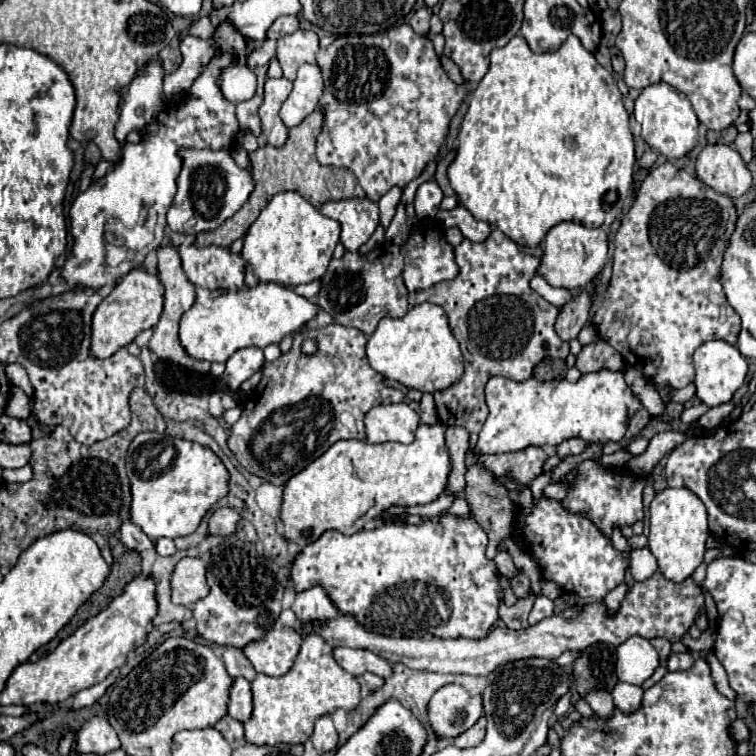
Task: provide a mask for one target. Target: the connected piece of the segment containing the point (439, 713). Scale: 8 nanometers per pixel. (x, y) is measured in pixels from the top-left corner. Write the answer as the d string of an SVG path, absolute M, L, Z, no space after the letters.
M447 683L429 701L429 723L439 737L455 737L477 723L483 713L481 695L469 695L459 683Z

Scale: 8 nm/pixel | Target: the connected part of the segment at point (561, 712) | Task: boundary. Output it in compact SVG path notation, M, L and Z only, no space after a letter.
M572 689L565 694L559 701L557 702L557 705L555 706L554 714L557 719L560 719L562 717L565 717L572 709L570 698L572 696Z

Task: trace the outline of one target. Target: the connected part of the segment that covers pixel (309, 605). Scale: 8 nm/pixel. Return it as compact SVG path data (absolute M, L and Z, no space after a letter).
M321 585L295 593L295 601L291 605L293 613L299 621L315 621L317 617L337 617L339 609L327 595Z

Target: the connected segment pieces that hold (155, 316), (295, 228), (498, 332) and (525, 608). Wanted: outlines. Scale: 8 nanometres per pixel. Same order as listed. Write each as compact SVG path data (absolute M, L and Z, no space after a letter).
M141 267L133 269L115 285L113 293L99 303L93 315L93 337L89 355L93 359L107 359L115 355L119 349L127 347L141 331L155 327L161 317L161 311L163 311L163 285L159 277L145 273Z
M297 191L277 193L261 211L257 221L245 235L241 257L249 263L245 273L245 285L255 287L259 283L301 285L321 279L339 243L341 225L335 219L321 215L307 199Z
M493 229L483 243L465 239L457 245L455 259L461 269L459 275L429 289L409 293L409 305L413 307L429 301L443 307L449 317L449 327L465 357L465 373L449 389L435 391L433 397L437 415L445 425L465 425L465 429L469 429L473 449L487 415L483 397L485 381L493 375L511 377L515 381L529 379L535 365L545 357L565 359L569 355L569 343L565 343L553 329L559 309L529 287L539 265L537 257L523 253L515 241L499 229Z
M531 593L527 599L519 599L519 603L515 603L513 607L505 607L505 605L501 603L499 617L505 621L505 625L507 625L509 629L525 629L525 627L529 625L529 623L527 623L527 617L529 617L533 599L535 599L535 595Z

